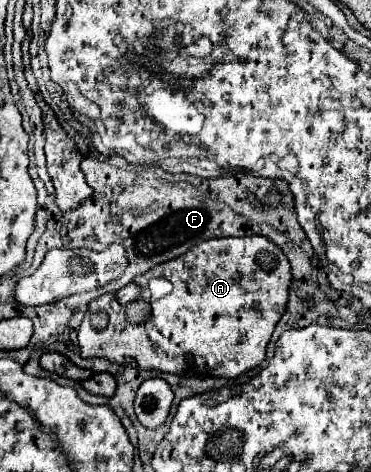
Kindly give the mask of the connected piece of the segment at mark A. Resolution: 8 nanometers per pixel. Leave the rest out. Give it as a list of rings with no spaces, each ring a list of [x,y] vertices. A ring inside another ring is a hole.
[[[264,236],[204,240],[186,254],[134,278],[122,290],[94,298],[78,328],[80,354],[82,358],[106,358],[118,364],[136,364],[142,370],[160,370],[180,376],[236,378],[266,358],[270,336],[286,310],[290,280],[288,258]],[[150,274],[162,274],[174,286],[168,296],[156,302],[150,302]]]

